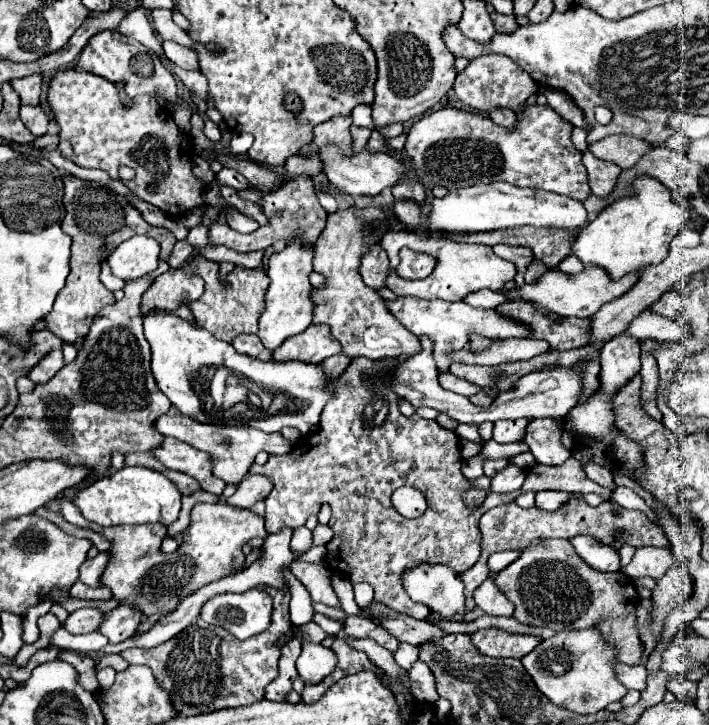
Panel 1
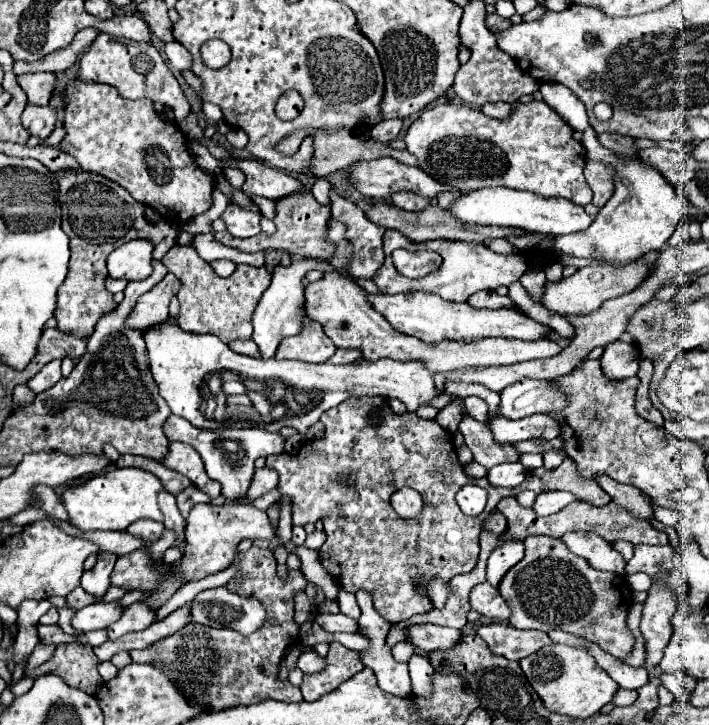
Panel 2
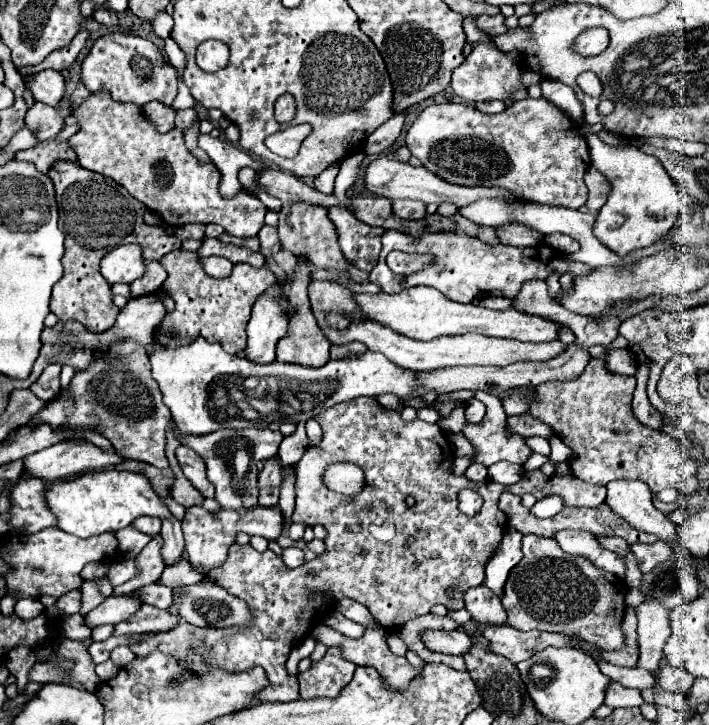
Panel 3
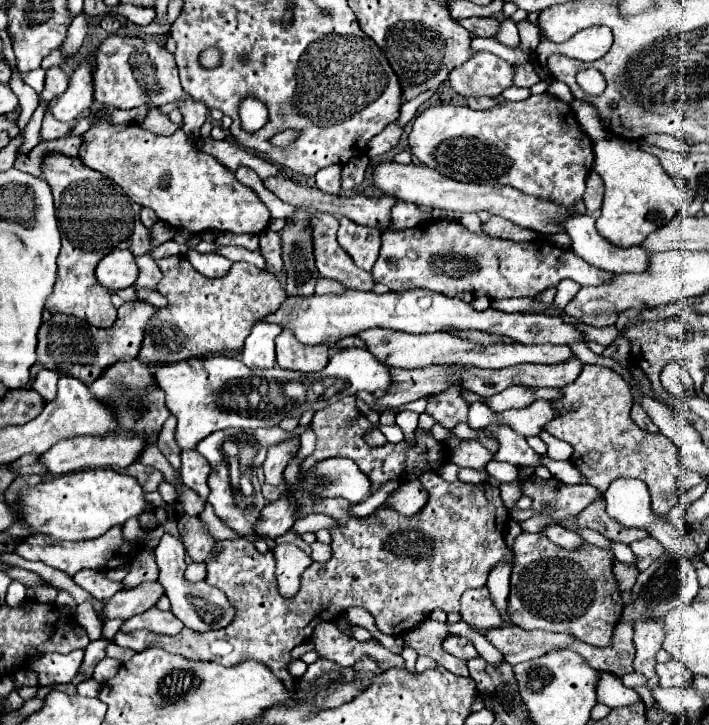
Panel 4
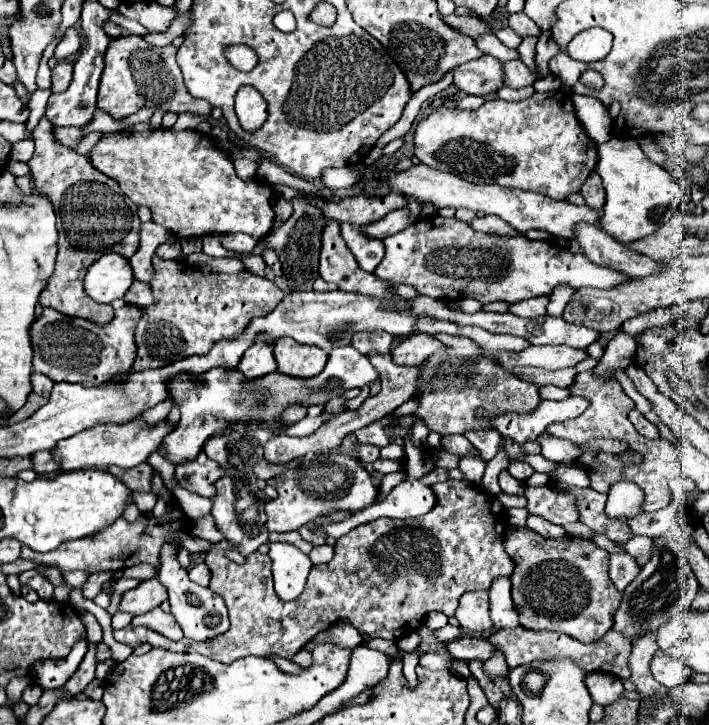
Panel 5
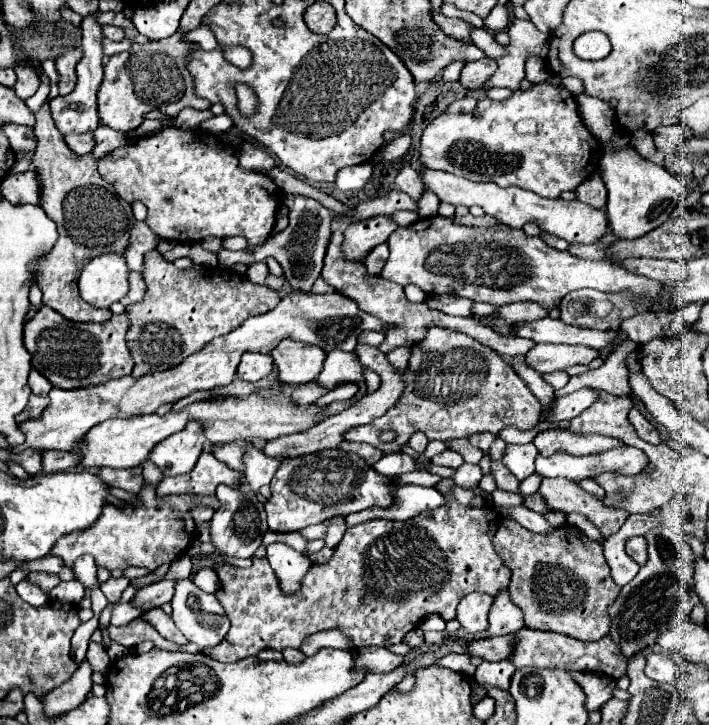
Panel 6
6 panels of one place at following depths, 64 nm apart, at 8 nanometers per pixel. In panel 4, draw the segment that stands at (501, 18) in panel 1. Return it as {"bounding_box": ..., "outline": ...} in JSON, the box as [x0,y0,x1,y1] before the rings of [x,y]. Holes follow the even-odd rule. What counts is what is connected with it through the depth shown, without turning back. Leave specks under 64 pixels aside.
{"bounding_box":[458,18,498,38],"outline":[[[462,18],[458,20],[460,26],[464,26],[470,34],[474,36],[484,36],[484,38],[492,38],[498,32],[498,20],[494,18]]]}

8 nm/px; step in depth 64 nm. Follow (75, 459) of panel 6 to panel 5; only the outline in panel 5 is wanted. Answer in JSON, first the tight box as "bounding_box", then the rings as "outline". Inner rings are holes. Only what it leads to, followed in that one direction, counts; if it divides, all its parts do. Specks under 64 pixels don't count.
{"bounding_box":[32,452,60,474],"outline":[[[36,452],[32,456],[34,460],[34,472],[36,474],[50,474],[50,472],[60,472],[60,462],[54,460],[54,452]]]}

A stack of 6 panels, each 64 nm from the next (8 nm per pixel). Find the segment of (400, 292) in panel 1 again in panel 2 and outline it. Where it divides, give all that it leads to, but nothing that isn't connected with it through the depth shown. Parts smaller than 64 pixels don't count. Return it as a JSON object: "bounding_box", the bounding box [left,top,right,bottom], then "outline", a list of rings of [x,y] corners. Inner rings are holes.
{"bounding_box":[372,230,548,302],"outline":[[[386,230],[384,234],[384,264],[380,266],[380,270],[376,272],[376,276],[372,278],[372,282],[378,286],[378,290],[382,294],[398,294],[398,292],[412,292],[412,290],[422,290],[422,292],[434,292],[438,296],[442,296],[444,300],[452,300],[452,302],[466,302],[474,292],[478,290],[490,290],[494,292],[500,286],[510,286],[516,280],[520,280],[522,274],[526,274],[534,268],[544,268],[548,265],[548,258],[535,250],[531,252],[530,257],[527,254],[496,254],[490,248],[486,248],[480,242],[460,242],[460,240],[426,240],[426,242],[412,242],[408,240],[404,234],[400,234],[398,230]],[[396,248],[404,248],[404,250],[436,250],[442,256],[442,266],[434,272],[430,272],[424,278],[418,280],[410,280],[402,274],[398,274],[398,270],[392,266],[390,254]]]}

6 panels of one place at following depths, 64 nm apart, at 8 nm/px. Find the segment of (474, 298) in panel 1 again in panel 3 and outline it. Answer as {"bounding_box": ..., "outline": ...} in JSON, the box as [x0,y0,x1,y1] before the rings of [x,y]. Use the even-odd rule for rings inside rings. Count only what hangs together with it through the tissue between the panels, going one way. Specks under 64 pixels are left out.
{"bounding_box":[476,296,512,310],"outline":[[[486,296],[486,298],[478,298],[476,300],[476,304],[486,306],[486,308],[492,308],[492,310],[506,310],[510,302],[512,300],[506,300],[506,298],[500,298],[500,296]]]}

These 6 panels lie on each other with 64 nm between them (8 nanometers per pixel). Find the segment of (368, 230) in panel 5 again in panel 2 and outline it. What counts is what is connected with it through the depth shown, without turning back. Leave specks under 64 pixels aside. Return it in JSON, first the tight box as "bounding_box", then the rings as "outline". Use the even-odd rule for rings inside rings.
{"bounding_box":[392,192,430,212],"outline":[[[398,192],[392,196],[392,204],[406,212],[422,212],[430,202],[426,198],[410,194],[410,192]]]}

